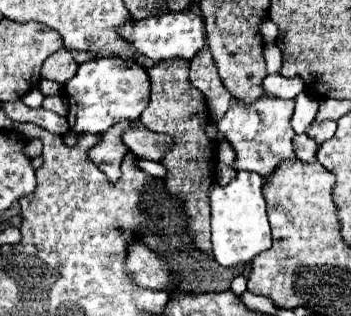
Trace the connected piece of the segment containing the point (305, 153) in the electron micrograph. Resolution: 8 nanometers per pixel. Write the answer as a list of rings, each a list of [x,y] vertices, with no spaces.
[[[295,135],[293,137],[293,145],[295,145],[295,155],[297,155],[299,161],[307,161],[307,163],[315,161],[319,145],[311,137],[307,137],[307,135]]]

